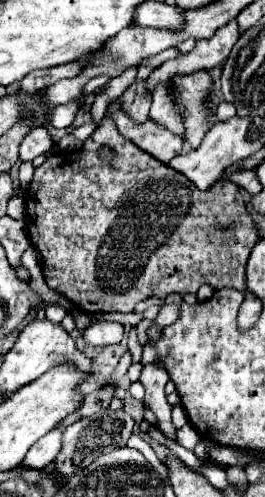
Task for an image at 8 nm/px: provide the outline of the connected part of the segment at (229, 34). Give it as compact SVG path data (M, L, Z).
M231 20L229 24L225 24L223 28L219 28L215 32L213 38L209 40L199 40L197 46L193 48L193 52L183 54L177 60L169 60L165 64L161 64L149 78L147 78L147 86L149 90L153 90L159 82L171 82L173 76L177 74L189 74L195 70L209 70L213 66L219 66L227 60L231 48L235 46L235 42L239 40L239 28L237 22Z

